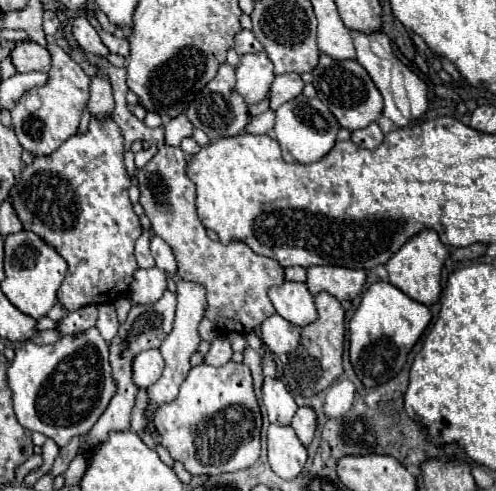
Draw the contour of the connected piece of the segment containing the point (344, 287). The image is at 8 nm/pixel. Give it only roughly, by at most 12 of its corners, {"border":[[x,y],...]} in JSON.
{"border":[[308,268],[308,290],[338,300],[356,298],[366,270]]}

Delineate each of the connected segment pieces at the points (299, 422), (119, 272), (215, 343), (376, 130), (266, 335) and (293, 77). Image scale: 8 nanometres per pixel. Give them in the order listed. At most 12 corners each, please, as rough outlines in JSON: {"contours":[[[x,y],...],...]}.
{"contours":[[[300,406],[292,418],[302,444],[316,432],[314,408]],[[92,118],[10,192],[68,262],[58,302],[110,304],[138,270],[120,128]],[[224,336],[212,340],[204,364],[224,366],[232,358],[230,342]],[[376,122],[352,132],[352,142],[368,150],[378,148],[384,132]],[[280,314],[266,318],[260,338],[276,356],[294,352],[302,330]],[[296,72],[276,76],[270,108],[296,98],[304,80]]]}

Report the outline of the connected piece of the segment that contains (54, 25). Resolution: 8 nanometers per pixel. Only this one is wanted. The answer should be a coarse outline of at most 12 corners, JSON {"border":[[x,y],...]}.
{"border":[[52,10],[44,12],[44,34],[54,36],[60,22]]}

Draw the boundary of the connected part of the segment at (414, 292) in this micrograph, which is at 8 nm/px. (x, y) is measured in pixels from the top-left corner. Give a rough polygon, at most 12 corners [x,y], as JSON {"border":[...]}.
{"border":[[438,232],[412,236],[388,262],[390,282],[432,306],[450,250]]}

